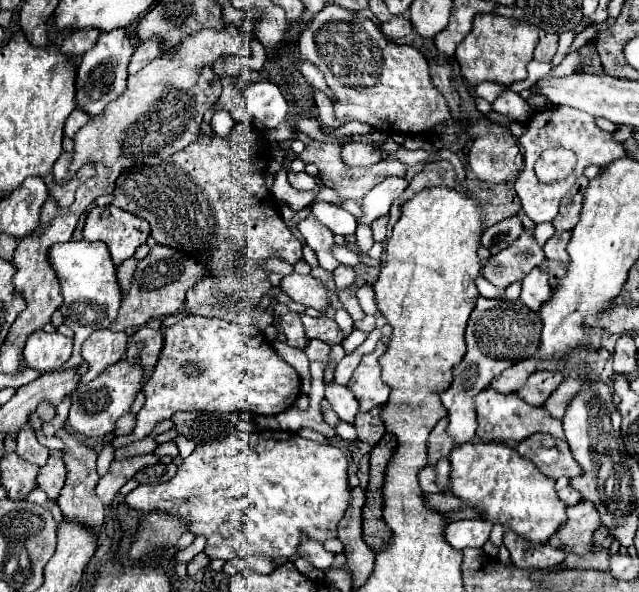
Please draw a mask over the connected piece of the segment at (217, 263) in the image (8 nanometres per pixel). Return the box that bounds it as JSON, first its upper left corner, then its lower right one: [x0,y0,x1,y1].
[112,124,302,330]

